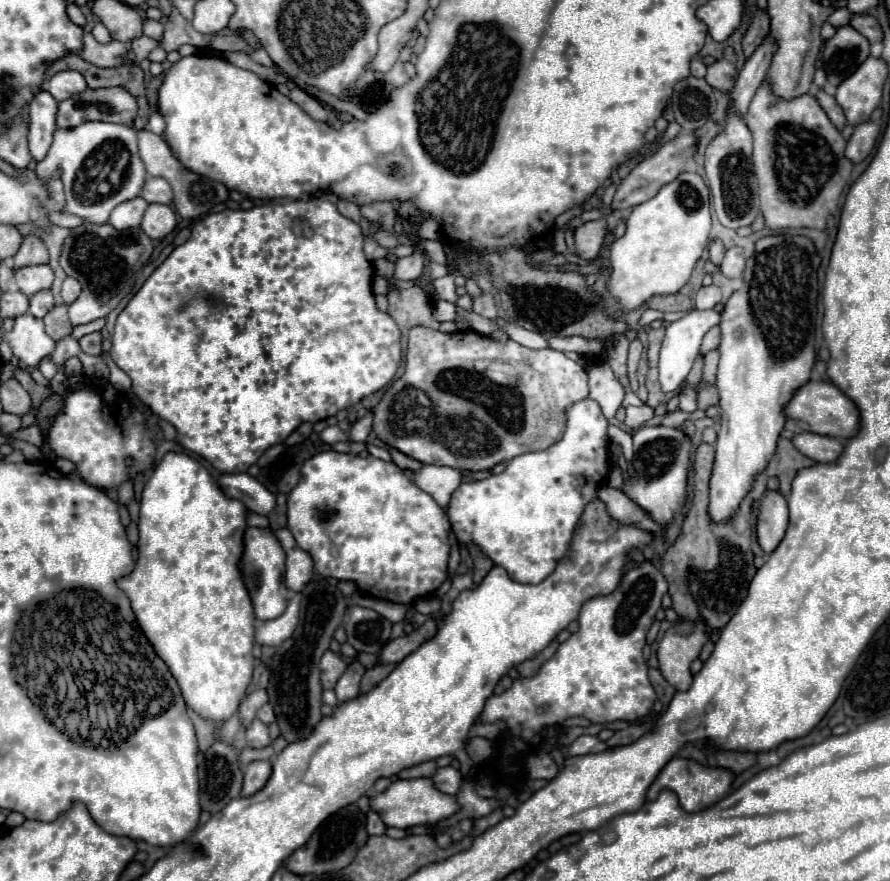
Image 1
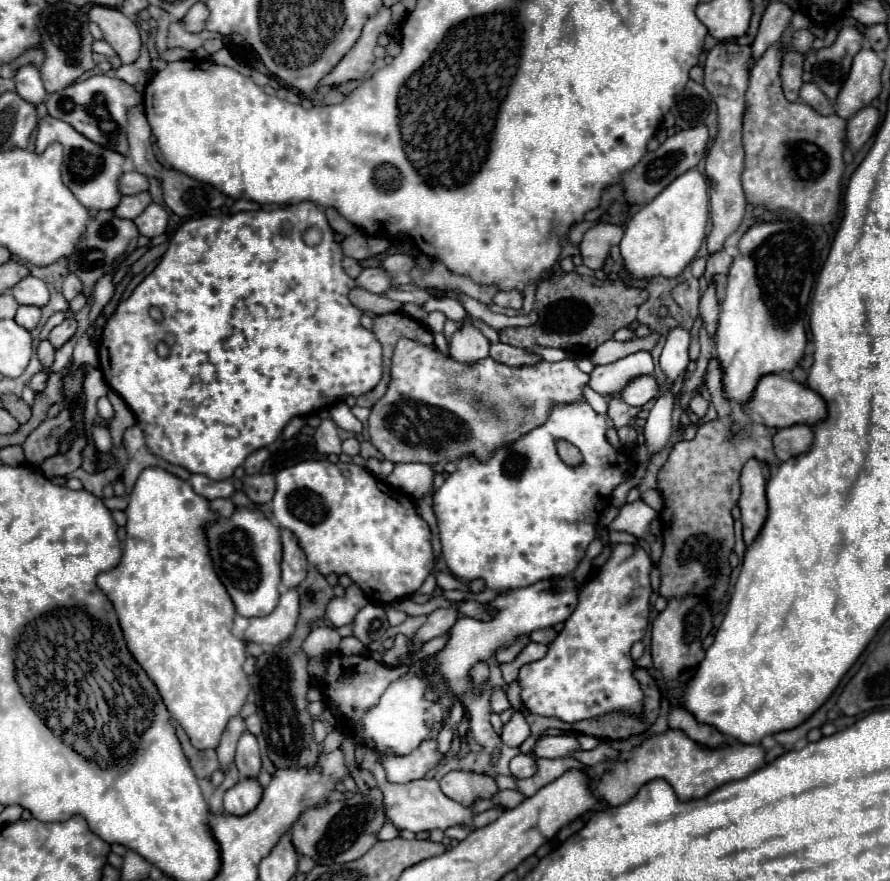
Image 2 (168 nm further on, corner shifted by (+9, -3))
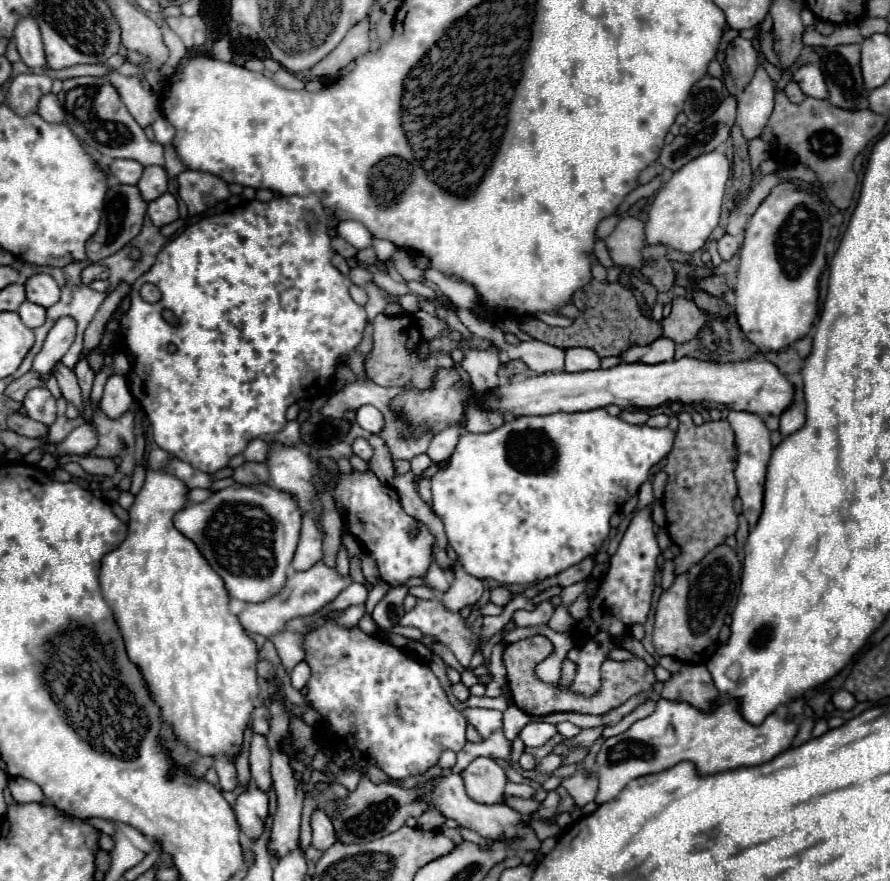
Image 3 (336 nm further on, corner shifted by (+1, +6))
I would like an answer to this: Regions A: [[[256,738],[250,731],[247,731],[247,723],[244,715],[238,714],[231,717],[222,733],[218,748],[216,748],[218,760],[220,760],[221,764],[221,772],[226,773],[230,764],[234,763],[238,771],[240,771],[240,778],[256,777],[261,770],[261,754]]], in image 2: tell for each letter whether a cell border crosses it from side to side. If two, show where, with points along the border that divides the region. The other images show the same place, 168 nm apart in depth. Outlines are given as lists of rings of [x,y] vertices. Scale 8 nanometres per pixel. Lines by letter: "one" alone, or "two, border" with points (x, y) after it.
A: two, border (246, 731), (237, 740), (233, 762)

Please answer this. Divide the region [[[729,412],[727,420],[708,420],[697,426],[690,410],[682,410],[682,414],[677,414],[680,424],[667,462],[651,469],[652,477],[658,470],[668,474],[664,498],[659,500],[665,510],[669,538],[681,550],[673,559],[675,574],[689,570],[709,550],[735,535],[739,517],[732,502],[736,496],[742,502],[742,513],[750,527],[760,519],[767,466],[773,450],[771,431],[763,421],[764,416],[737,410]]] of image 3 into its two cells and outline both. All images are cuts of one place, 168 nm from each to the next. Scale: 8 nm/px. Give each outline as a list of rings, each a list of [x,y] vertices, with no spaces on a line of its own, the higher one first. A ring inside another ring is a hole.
[[[682,410],[682,414],[677,414],[679,420],[678,432],[675,433],[675,440],[672,450],[667,454],[665,465],[655,465],[651,469],[652,477],[656,476],[658,470],[668,474],[668,484],[664,490],[664,498],[660,497],[666,517],[666,530],[671,542],[679,546],[681,553],[674,558],[675,574],[682,574],[689,570],[693,563],[700,562],[709,550],[714,550],[716,546],[723,543],[723,540],[731,535],[735,535],[738,529],[738,512],[733,508],[733,500],[737,496],[737,483],[734,476],[736,467],[737,449],[735,434],[726,419],[717,421],[708,420],[697,426],[693,424],[690,410]]]
[[[729,410],[727,422],[735,434],[737,449],[736,467],[734,476],[737,483],[737,496],[740,498],[743,507],[743,516],[748,520],[750,527],[753,527],[760,519],[762,512],[764,483],[767,474],[768,461],[773,450],[771,443],[771,431],[766,427],[764,416],[751,414],[737,410]]]

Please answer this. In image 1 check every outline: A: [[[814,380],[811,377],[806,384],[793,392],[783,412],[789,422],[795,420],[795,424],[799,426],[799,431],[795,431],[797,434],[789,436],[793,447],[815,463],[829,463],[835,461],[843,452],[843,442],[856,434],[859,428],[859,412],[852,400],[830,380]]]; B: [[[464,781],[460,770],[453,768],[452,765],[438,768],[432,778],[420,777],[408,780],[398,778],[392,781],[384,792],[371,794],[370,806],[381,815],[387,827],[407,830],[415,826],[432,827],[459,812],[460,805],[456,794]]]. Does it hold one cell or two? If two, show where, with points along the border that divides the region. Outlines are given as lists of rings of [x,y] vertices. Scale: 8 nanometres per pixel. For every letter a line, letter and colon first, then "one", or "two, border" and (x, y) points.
A: two, border (799, 431), (808, 430), (814, 433), (832, 435), (842, 442)
B: two, border (432, 778), (434, 785), (440, 791), (455, 795)

